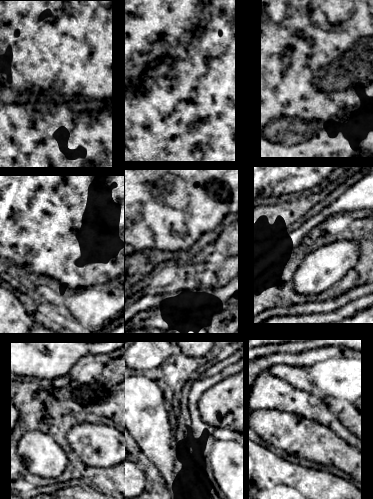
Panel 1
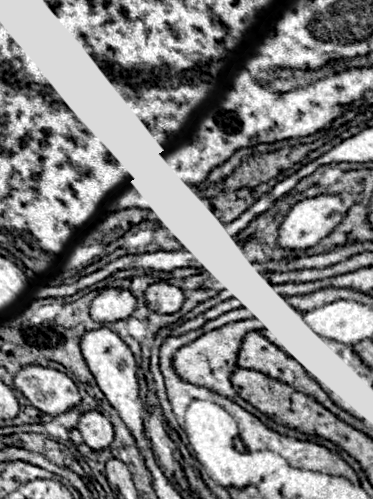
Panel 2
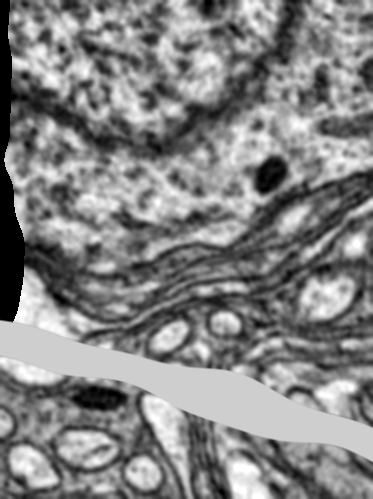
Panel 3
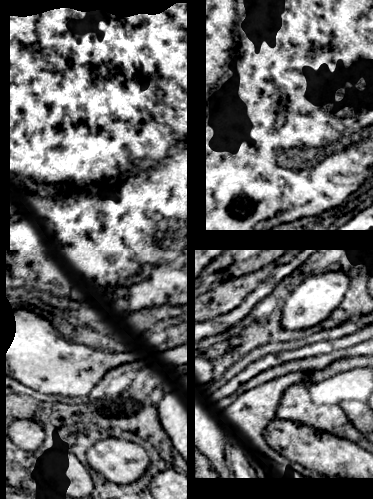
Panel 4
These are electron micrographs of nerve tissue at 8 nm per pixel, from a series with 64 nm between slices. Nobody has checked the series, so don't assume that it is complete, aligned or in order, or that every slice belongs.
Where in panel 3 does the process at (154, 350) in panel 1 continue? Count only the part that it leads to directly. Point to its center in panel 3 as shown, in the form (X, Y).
(169, 337)

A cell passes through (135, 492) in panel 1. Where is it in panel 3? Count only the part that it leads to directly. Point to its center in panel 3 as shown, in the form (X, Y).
(141, 472)

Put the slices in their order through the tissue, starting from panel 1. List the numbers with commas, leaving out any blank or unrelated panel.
1, 2, 4, 3

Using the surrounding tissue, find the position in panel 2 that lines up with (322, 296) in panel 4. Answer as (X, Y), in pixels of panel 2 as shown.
(313, 223)

